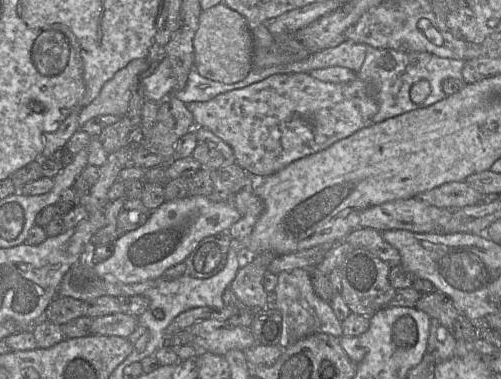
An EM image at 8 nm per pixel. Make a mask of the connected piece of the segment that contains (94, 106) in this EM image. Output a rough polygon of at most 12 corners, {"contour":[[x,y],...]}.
{"contour":[[134,59],[78,113],[82,126],[103,115],[127,116],[132,85],[152,69]]}

